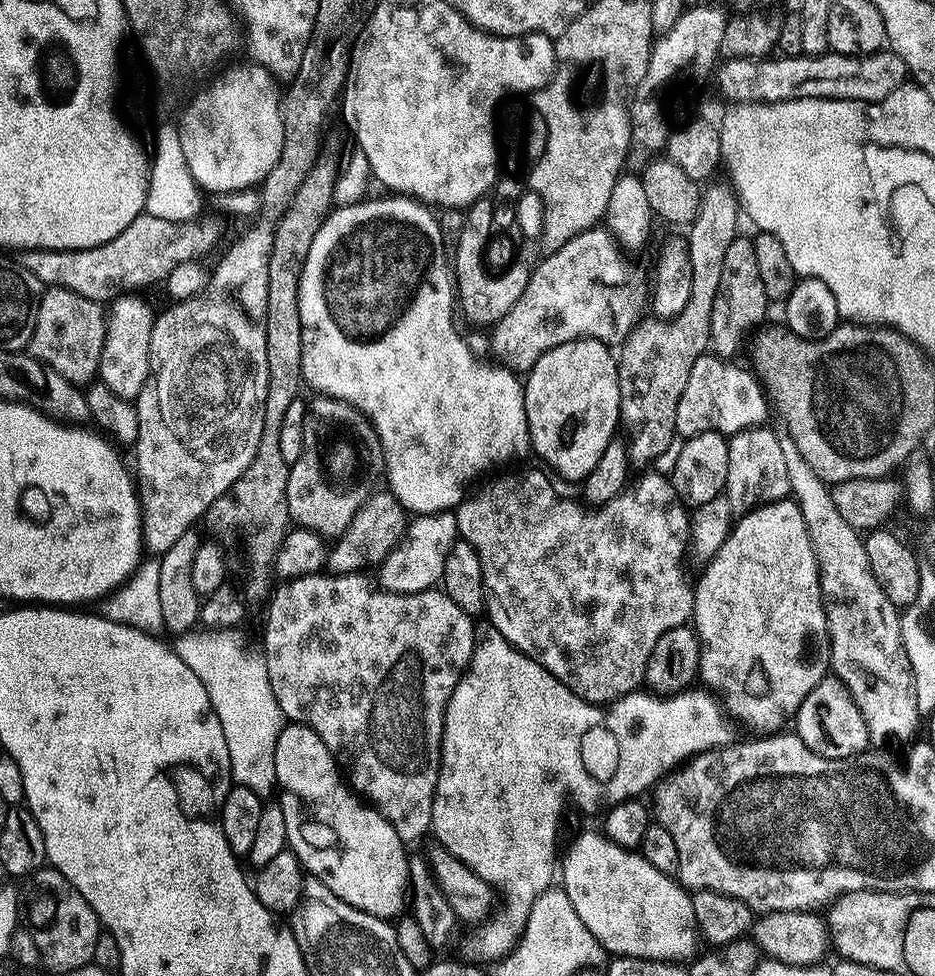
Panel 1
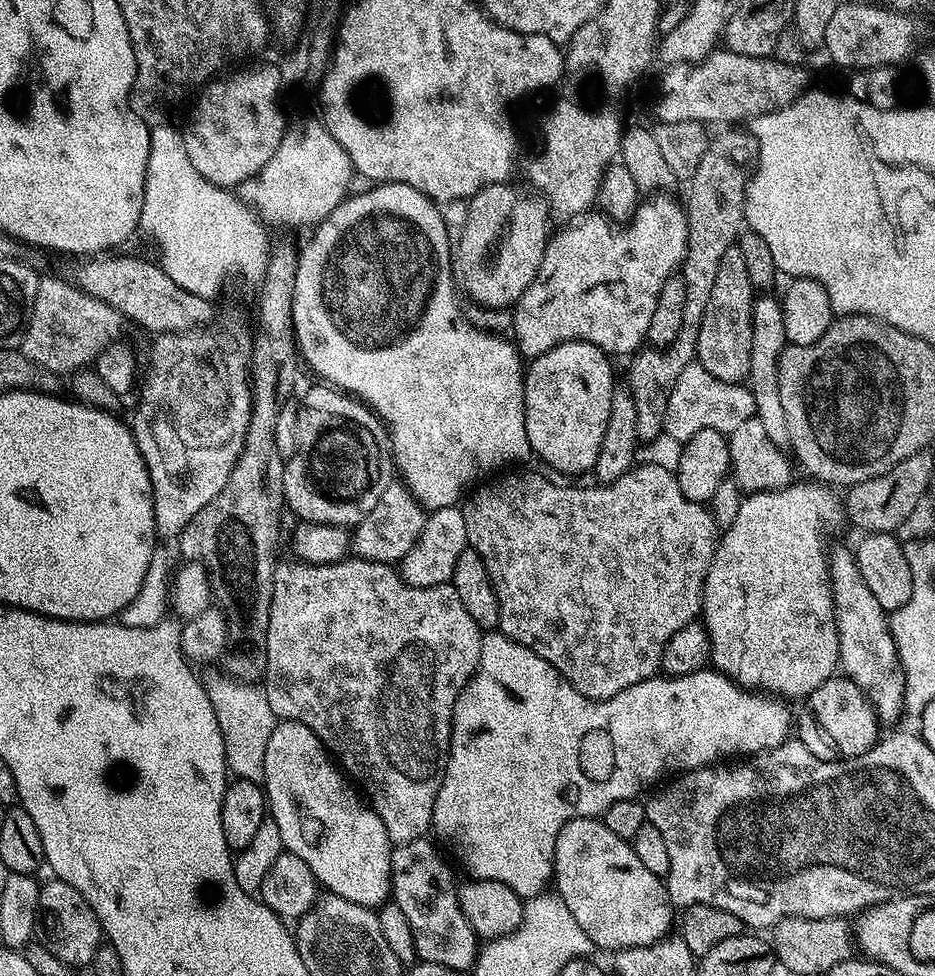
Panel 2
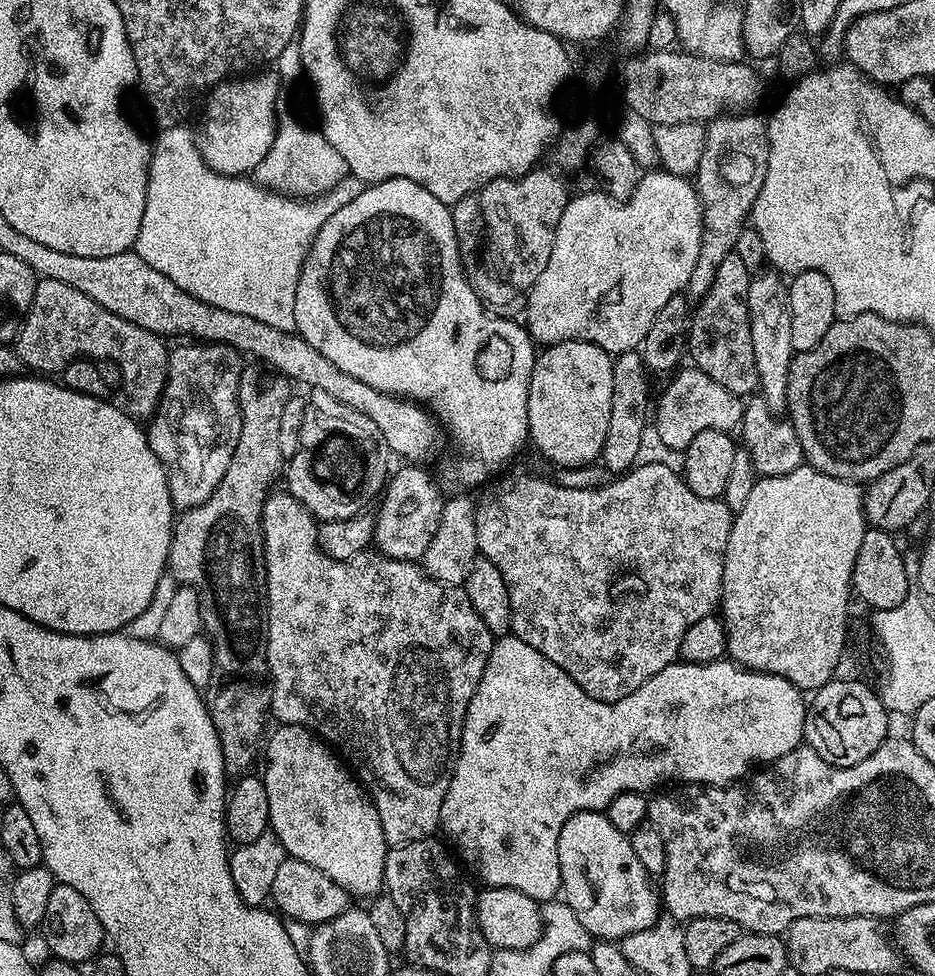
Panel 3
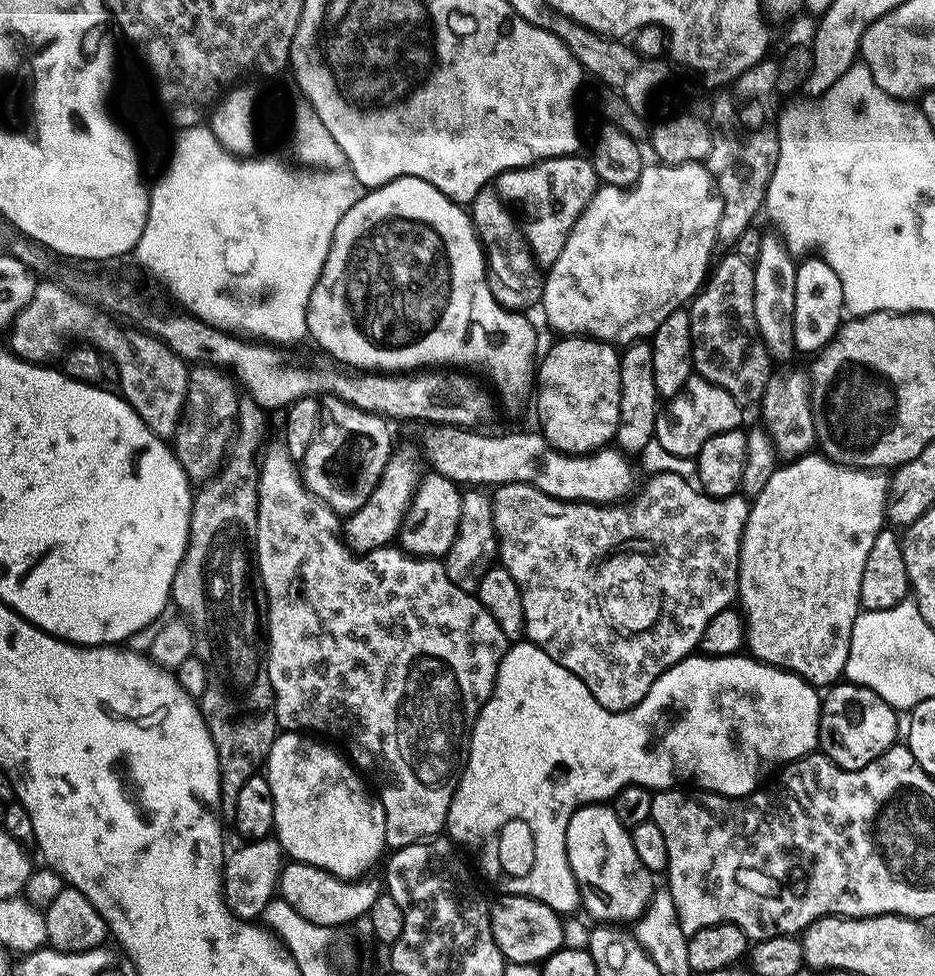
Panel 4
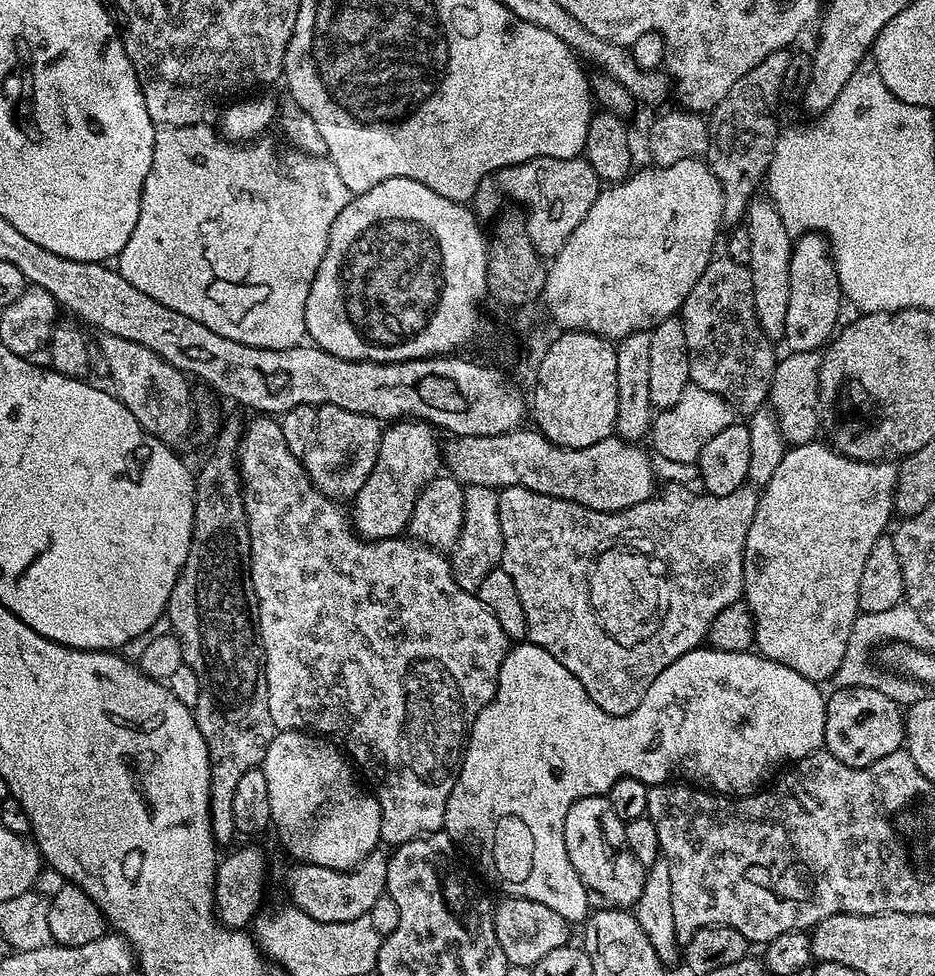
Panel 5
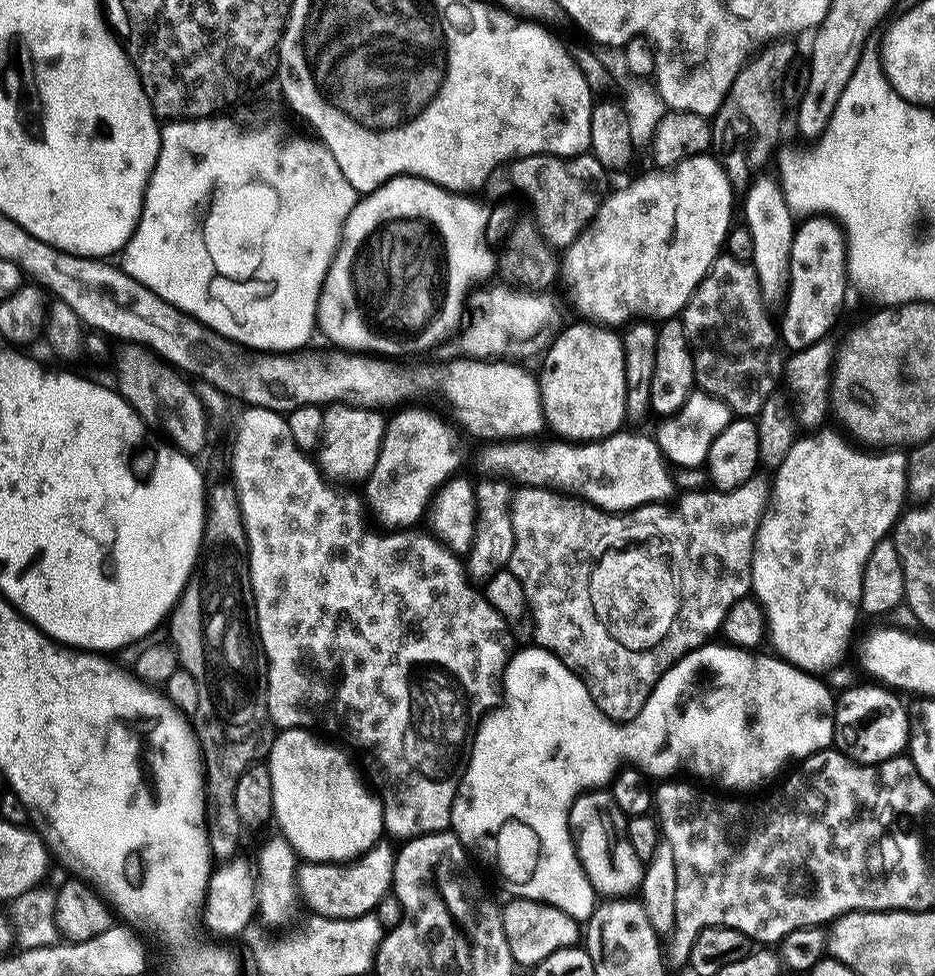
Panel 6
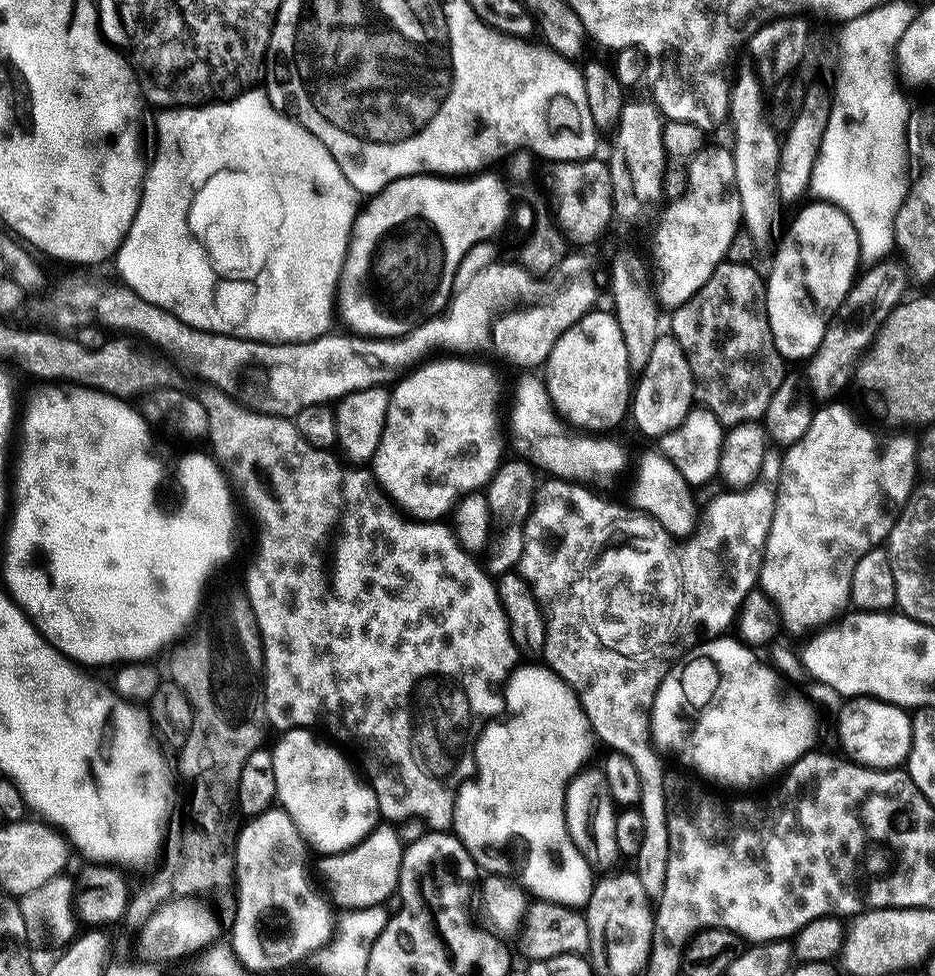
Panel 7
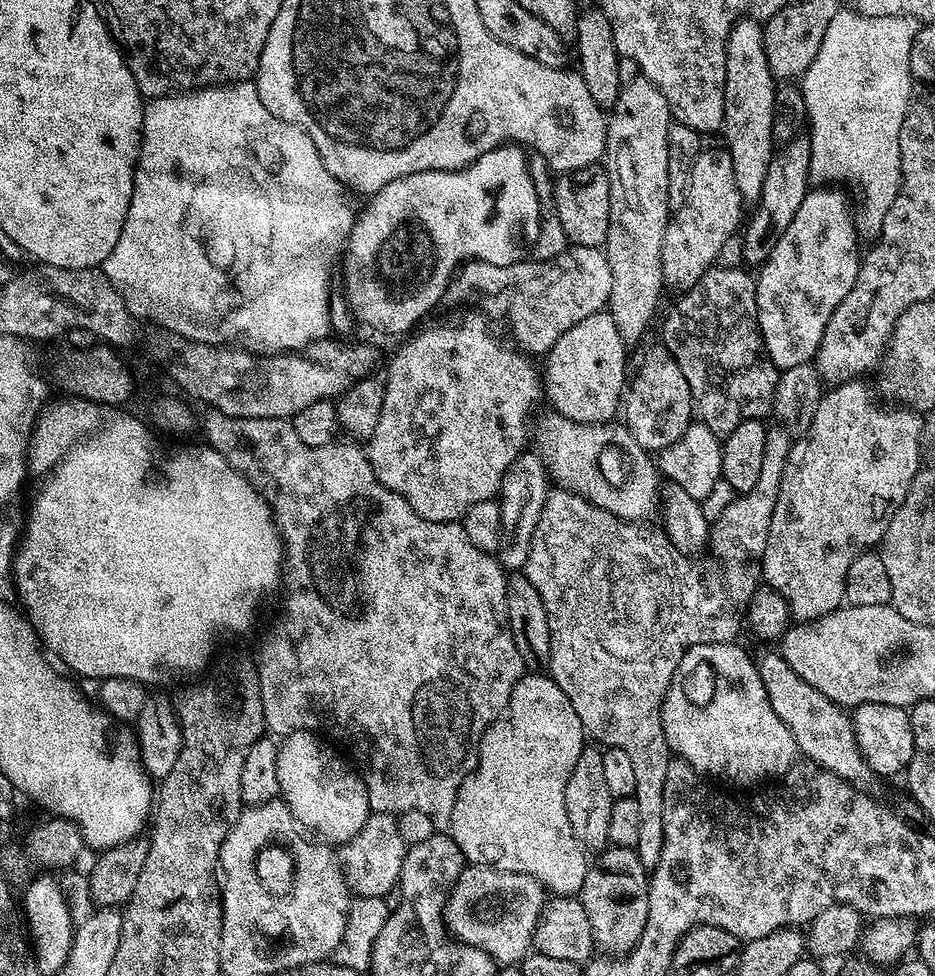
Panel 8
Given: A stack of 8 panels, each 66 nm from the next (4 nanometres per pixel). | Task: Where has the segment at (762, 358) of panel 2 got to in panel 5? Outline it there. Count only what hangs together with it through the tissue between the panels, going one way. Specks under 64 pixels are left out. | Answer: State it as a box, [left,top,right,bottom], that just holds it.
[746,199,794,342]

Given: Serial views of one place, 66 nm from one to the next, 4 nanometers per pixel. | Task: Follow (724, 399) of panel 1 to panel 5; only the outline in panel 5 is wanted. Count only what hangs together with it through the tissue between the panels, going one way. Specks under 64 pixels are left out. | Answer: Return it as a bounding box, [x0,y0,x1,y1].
[650,383,734,464]

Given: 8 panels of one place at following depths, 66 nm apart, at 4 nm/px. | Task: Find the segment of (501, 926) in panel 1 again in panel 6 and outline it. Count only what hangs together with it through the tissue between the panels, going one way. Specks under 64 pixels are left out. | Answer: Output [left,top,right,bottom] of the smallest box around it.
[450,642,834,922]

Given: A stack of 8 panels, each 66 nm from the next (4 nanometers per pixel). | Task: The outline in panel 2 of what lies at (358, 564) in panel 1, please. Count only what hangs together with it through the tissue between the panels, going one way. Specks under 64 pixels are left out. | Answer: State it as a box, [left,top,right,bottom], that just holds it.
[350,482,426,565]

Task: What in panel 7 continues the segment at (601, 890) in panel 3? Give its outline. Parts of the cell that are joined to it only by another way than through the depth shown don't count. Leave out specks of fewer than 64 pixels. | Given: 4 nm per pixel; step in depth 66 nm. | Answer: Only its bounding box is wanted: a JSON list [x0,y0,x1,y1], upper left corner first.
[564,767,622,870]

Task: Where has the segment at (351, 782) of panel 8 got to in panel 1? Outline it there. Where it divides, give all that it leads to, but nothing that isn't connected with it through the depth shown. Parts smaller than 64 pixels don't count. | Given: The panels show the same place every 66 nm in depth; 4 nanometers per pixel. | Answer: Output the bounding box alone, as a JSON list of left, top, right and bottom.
[274,723,408,921]

